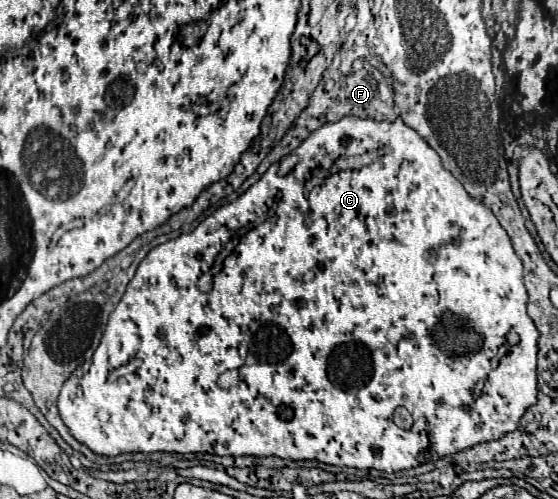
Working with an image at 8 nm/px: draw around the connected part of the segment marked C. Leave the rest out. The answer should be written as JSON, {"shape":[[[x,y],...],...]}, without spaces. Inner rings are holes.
{"shape":[[[343,117],[341,121],[335,121],[335,123],[327,123],[323,127],[319,127],[315,133],[312,133],[303,143],[301,143],[295,150],[297,154],[300,154],[300,162],[297,165],[299,171],[291,171],[291,175],[287,177],[279,177],[277,175],[277,163],[273,167],[267,169],[267,173],[257,181],[253,183],[241,197],[238,197],[235,201],[223,205],[213,213],[209,215],[207,219],[203,219],[197,229],[193,233],[185,233],[185,235],[179,235],[177,239],[169,239],[167,243],[151,249],[147,253],[147,257],[141,261],[135,277],[131,279],[131,283],[127,285],[127,291],[123,295],[123,299],[117,303],[115,311],[111,313],[109,317],[109,323],[107,323],[107,329],[103,333],[103,339],[97,347],[97,351],[93,353],[91,357],[91,363],[83,367],[83,375],[81,379],[69,379],[59,395],[59,413],[61,413],[61,419],[65,421],[65,425],[69,427],[69,431],[73,433],[73,437],[81,443],[85,443],[93,453],[99,453],[99,455],[121,455],[121,453],[131,453],[131,451],[141,451],[141,453],[155,453],[155,451],[169,451],[169,453],[213,453],[213,455],[255,455],[255,457],[269,457],[269,455],[275,455],[275,457],[283,457],[283,459],[293,459],[293,461],[299,461],[299,459],[317,459],[321,463],[327,463],[327,465],[341,465],[341,467],[355,467],[355,469],[379,469],[379,471],[387,471],[387,473],[395,473],[395,471],[401,471],[401,469],[411,469],[411,467],[417,467],[419,465],[419,455],[421,453],[427,453],[427,451],[435,451],[437,457],[445,457],[445,455],[453,455],[457,451],[463,451],[463,449],[469,449],[477,443],[483,443],[483,441],[493,441],[493,439],[499,439],[503,437],[505,433],[509,431],[515,431],[517,429],[517,423],[521,419],[521,415],[531,407],[535,405],[537,401],[537,339],[539,339],[539,331],[535,329],[533,321],[529,319],[527,315],[527,291],[525,291],[525,285],[523,285],[523,265],[519,261],[519,257],[515,255],[513,251],[513,245],[511,245],[511,239],[507,237],[507,233],[501,229],[499,221],[495,219],[495,215],[481,203],[481,201],[475,201],[467,195],[467,191],[459,185],[459,181],[455,181],[455,177],[451,173],[447,173],[441,165],[441,159],[439,155],[415,133],[415,129],[407,127],[403,121],[395,121],[395,123],[377,123],[373,119],[359,119],[359,117]],[[313,169],[321,169],[325,173],[325,177],[321,179],[321,183],[313,185],[309,193],[305,193],[305,181],[313,177]],[[241,231],[241,243],[237,243],[235,247],[235,253],[229,255],[225,259],[225,269],[221,275],[215,277],[215,283],[213,283],[213,291],[211,293],[201,293],[199,287],[197,287],[197,281],[199,277],[203,275],[203,271],[209,271],[215,257],[225,249],[225,245],[233,239],[233,235],[239,235]],[[229,369],[237,369],[239,371],[239,381],[235,387],[229,387],[229,389],[221,389],[217,379],[221,373],[229,371]],[[279,405],[291,405],[295,415],[291,421],[283,421],[279,419]],[[403,405],[411,411],[411,417],[413,417],[413,429],[411,431],[403,431],[399,429],[395,423],[393,423],[393,411]]]}

